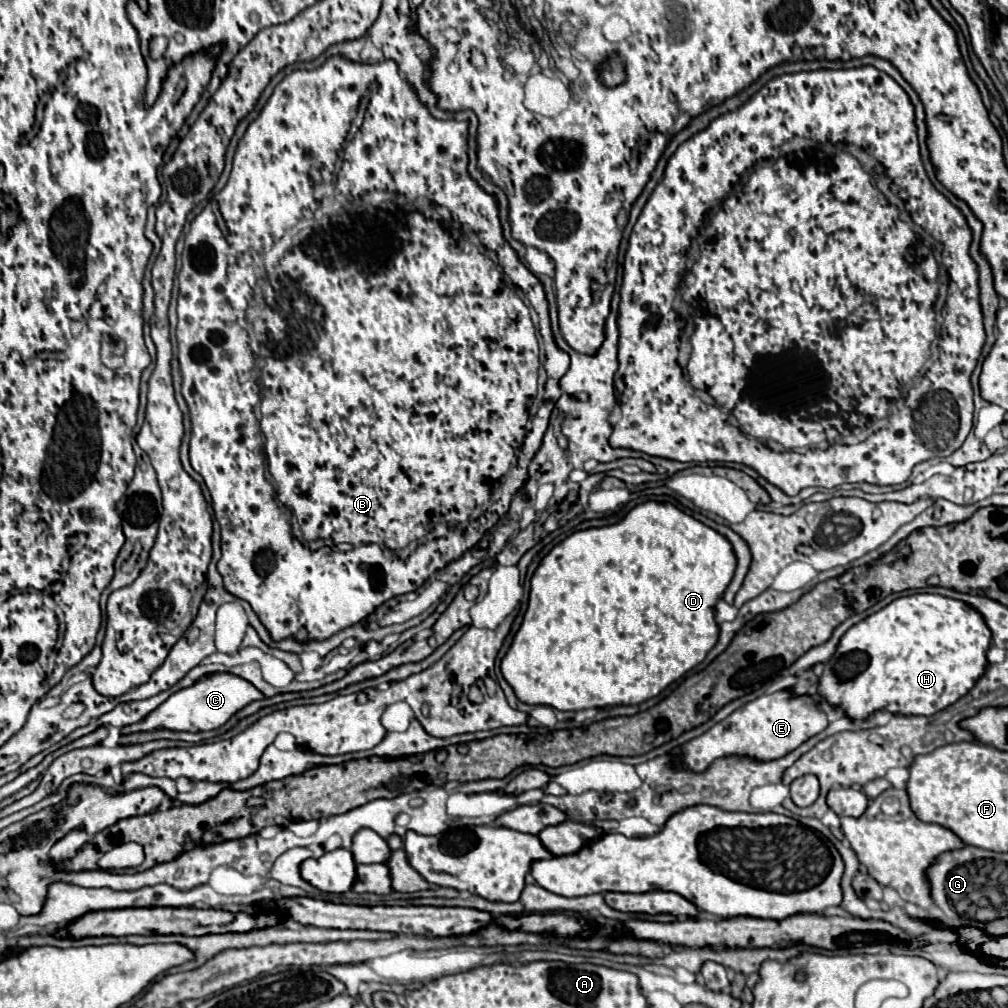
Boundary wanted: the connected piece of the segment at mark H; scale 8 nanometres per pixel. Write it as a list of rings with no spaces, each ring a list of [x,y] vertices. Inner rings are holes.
[[[937,594],[903,596],[843,634],[835,656],[823,668],[817,684],[817,698],[829,706],[841,708],[851,720],[867,720],[879,710],[907,716],[933,716],[955,704],[973,688],[987,668],[985,654],[989,644],[989,628],[985,628],[981,614],[973,612],[967,604]]]

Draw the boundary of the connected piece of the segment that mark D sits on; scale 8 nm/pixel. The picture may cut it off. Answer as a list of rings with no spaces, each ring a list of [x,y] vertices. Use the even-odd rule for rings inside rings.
[[[643,502],[635,506],[621,522],[613,526],[603,528],[589,528],[571,534],[563,542],[559,542],[539,564],[531,578],[531,596],[529,596],[529,608],[525,612],[523,624],[501,660],[501,674],[509,682],[509,686],[515,690],[517,698],[531,706],[551,706],[563,712],[575,712],[585,708],[605,708],[613,704],[641,704],[653,696],[657,696],[661,690],[665,690],[669,684],[679,680],[685,672],[689,672],[693,666],[705,660],[709,650],[717,644],[719,626],[715,622],[715,604],[721,600],[725,588],[729,586],[729,580],[733,578],[733,572],[737,568],[737,558],[733,556],[733,546],[725,536],[715,532],[713,528],[705,526],[703,522],[695,520],[693,516],[681,512],[673,504],[661,504],[661,502]]]

